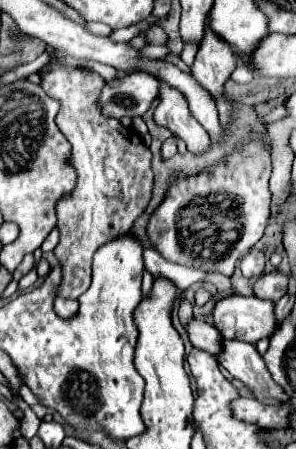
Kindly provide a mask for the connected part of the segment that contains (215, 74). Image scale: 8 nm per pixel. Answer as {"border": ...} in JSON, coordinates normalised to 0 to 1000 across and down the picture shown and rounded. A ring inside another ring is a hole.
{"border":[[[699,36],[693,76],[672,98],[659,138],[645,147],[645,165],[726,218],[740,263],[747,263],[747,272],[760,272],[780,249],[780,236],[753,218],[753,187],[794,156],[801,129],[787,120],[787,107],[760,89],[740,89],[740,80],[713,67],[706,49],[713,45]]]}

